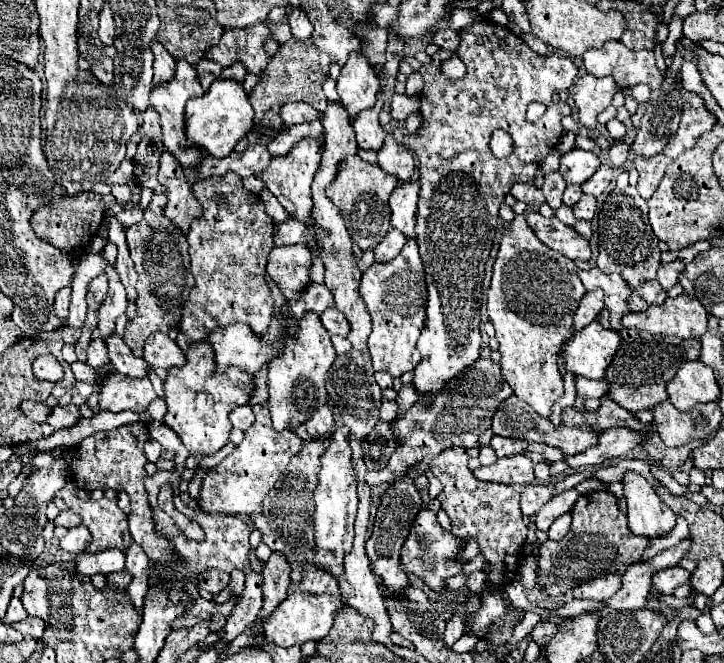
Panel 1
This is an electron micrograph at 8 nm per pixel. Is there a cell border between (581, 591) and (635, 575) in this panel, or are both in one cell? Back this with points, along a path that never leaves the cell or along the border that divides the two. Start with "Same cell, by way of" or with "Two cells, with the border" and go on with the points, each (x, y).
Two cells, with the border (606, 601), (622, 587), (622, 575)

